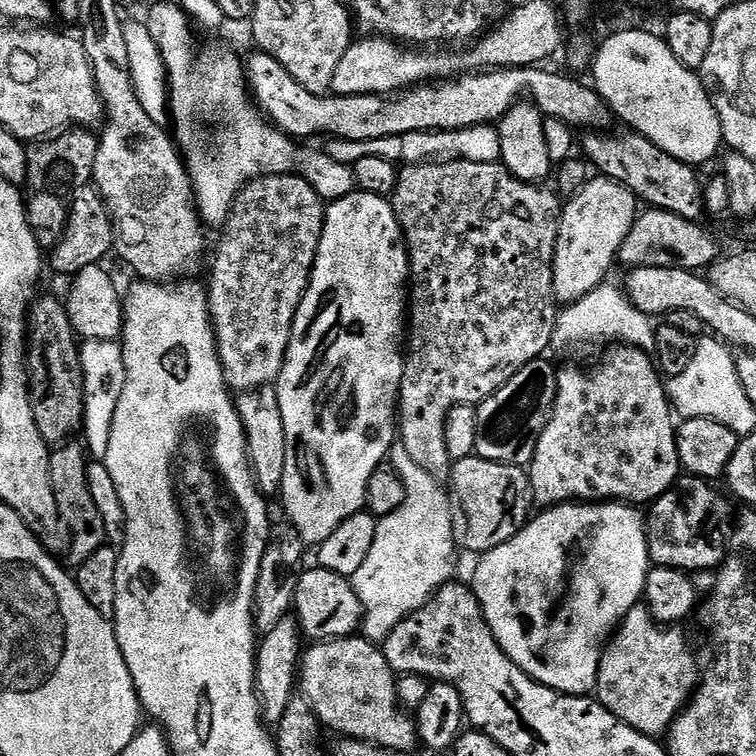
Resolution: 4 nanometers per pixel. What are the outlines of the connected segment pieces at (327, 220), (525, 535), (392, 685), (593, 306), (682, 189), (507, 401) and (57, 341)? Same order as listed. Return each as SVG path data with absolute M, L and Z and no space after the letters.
M359 190L352 192L346 198L331 201L324 210L324 229L322 230L322 238L318 242L318 254L312 267L312 277L308 283L306 294L298 306L298 314L294 318L294 326L290 334L290 346L286 350L284 365L274 385L278 394L278 406L282 410L282 422L286 426L286 474L282 474L282 486L279 495L284 496L284 512L292 519L293 526L291 525L291 527L294 529L295 535L305 545L318 546L322 542L326 542L326 538L330 538L330 534L334 534L334 530L338 530L338 526L342 526L342 522L346 522L346 518L365 511L368 503L370 474L374 474L374 470L378 470L378 466L389 459L392 445L397 443L398 405L406 359L406 317L409 312L410 259L408 257L408 241L391 203L383 196Z
M573 502L558 504L543 509L541 516L533 515L528 523L520 529L510 542L502 542L494 550L483 553L479 557L480 565L470 579L470 587L476 593L478 602L484 611L486 622L494 634L494 638L502 646L502 650L528 676L533 676L540 683L556 692L565 692L568 696L586 696L595 689L598 670L600 669L600 655L612 635L626 618L626 614L635 604L641 603L646 586L646 578L650 561L648 558L648 530L643 515L639 516L635 507L624 502Z
M363 635L321 640L303 653L298 669L298 692L312 707L325 729L333 728L341 737L377 744L394 754L418 748L416 721L400 704L397 675L386 662L384 649Z
M605 282L557 315L555 339L564 344L600 344L603 340L612 340L608 342L652 350L656 347L656 328L653 317L638 310L623 287L615 288L612 282Z
M596 130L585 135L588 136L585 140L583 137L583 155L598 169L599 175L625 184L635 194L637 201L644 203L645 200L648 208L661 208L687 220L703 221L706 209L701 173L693 165L682 162L666 154L666 150L654 146L654 142L650 142L650 138L646 138L641 132L616 131L605 134Z
M541 358L522 366L510 382L506 382L490 398L486 398L476 408L478 414L478 442L475 455L486 458L490 462L499 464L512 464L516 468L524 468L531 465L534 458L534 450L538 450L538 438L542 438L542 430L546 430L546 422L550 422L552 407L556 401L558 390L557 365L552 365L548 358Z
M41 295L30 309L28 337L28 375L32 386L32 405L38 430L49 446L59 446L71 432L79 433L84 426L84 375L80 361L80 344L68 317L63 299Z

